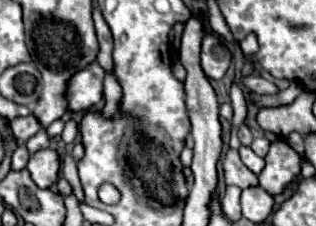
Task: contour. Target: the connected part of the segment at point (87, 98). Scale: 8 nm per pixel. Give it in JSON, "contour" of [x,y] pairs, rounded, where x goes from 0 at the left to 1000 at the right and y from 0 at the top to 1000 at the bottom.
{"contour":[[[297,270],[266,314],[241,323],[215,376],[215,482],[278,491],[323,447],[323,358],[329,305]]]}

